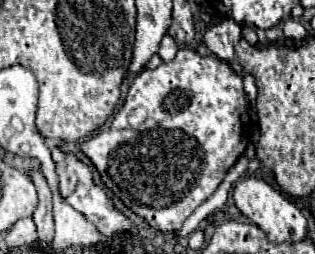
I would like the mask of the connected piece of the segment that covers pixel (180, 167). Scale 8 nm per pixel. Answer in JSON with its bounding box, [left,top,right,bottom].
[82,49,250,231]

